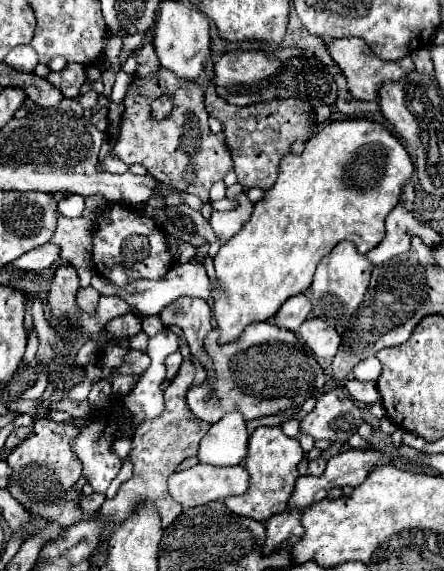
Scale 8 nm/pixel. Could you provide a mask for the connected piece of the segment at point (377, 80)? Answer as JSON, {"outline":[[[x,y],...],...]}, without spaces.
{"outline":[[[345,37],[345,39],[331,39],[327,43],[327,51],[333,57],[333,61],[339,65],[341,73],[345,75],[349,93],[355,99],[361,101],[375,101],[377,99],[377,87],[381,87],[387,81],[395,81],[401,79],[401,75],[405,75],[407,71],[413,71],[415,65],[411,61],[411,57],[405,57],[401,61],[381,61],[379,57],[375,57],[371,53],[371,49],[367,47],[367,43],[363,43],[363,39],[359,37]]]}

